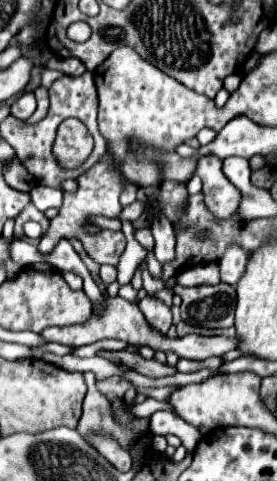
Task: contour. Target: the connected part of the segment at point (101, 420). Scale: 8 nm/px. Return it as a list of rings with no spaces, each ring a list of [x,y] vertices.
[[[84,373],[84,379],[88,385],[88,393],[84,399],[82,417],[80,417],[76,431],[82,437],[90,437],[92,433],[104,433],[104,435],[116,439],[126,449],[130,449],[132,439],[136,439],[136,435],[140,435],[140,431],[148,431],[150,419],[148,417],[132,419],[132,423],[128,423],[128,425],[116,423],[116,417],[112,417],[110,401],[96,389],[94,373]]]

